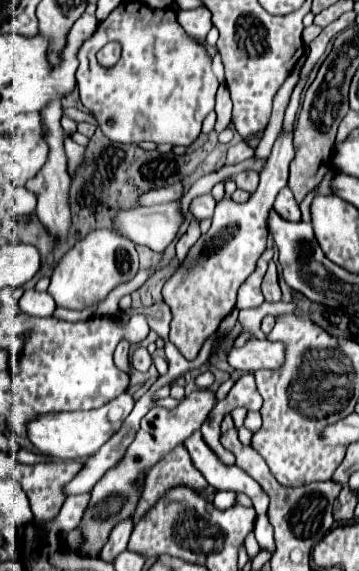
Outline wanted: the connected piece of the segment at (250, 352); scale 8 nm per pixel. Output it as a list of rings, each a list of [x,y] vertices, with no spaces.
[[[251,339],[241,349],[231,349],[229,365],[239,371],[279,369],[285,363],[285,343],[281,341],[259,341]]]

